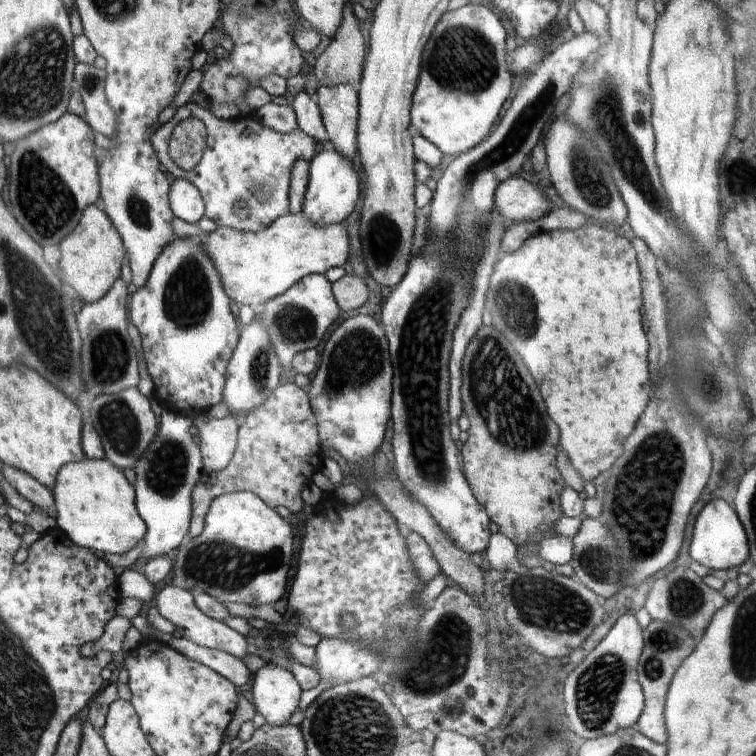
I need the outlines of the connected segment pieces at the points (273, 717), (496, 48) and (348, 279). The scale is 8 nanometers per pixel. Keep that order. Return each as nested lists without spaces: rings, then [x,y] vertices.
[[[266,662],[258,669],[251,682],[252,702],[267,724],[284,726],[299,707],[302,689],[290,670]]]
[[[469,2],[460,8],[448,10],[424,46],[418,84],[410,109],[411,126],[414,133],[432,142],[446,156],[458,156],[480,144],[503,115],[514,89],[514,78],[509,73],[506,54],[508,33],[501,18],[492,9]]]
[[[349,270],[331,285],[341,312],[350,312],[360,308],[370,296],[370,290],[368,290],[368,285],[364,284],[364,280]]]

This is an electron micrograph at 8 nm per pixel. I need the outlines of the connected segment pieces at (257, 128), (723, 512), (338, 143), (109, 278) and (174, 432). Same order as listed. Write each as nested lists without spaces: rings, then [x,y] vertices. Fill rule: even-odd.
[[[195,99],[178,107],[173,118],[154,131],[152,144],[158,160],[166,166],[166,170],[175,180],[187,180],[198,189],[205,204],[207,218],[214,221],[218,227],[242,232],[264,230],[280,216],[290,213],[288,196],[292,164],[296,160],[306,160],[309,163],[316,154],[316,140],[300,128],[290,134],[282,134],[268,128],[257,114],[250,116],[248,113],[232,120],[222,120],[216,118],[210,110],[200,107]],[[190,117],[199,119],[206,126],[207,144],[200,162],[187,171],[176,166],[170,158],[168,148],[174,128],[179,122]],[[256,191],[268,194],[268,200],[258,200]]]
[[[708,499],[694,524],[689,554],[694,562],[724,574],[729,568],[741,566],[748,560],[749,546],[746,531],[733,506],[724,499]]]
[[[352,84],[320,85],[318,106],[332,148],[352,164],[357,158],[358,93]]]
[[[87,206],[84,209],[78,226],[60,241],[59,249],[58,268],[64,276],[64,284],[70,286],[83,302],[96,302],[114,288],[127,254],[119,230],[101,206]]]
[[[163,409],[158,417],[158,432],[134,464],[136,508],[146,523],[145,550],[140,562],[173,554],[185,540],[192,516],[192,488],[204,472],[200,448],[190,434],[193,419]]]

